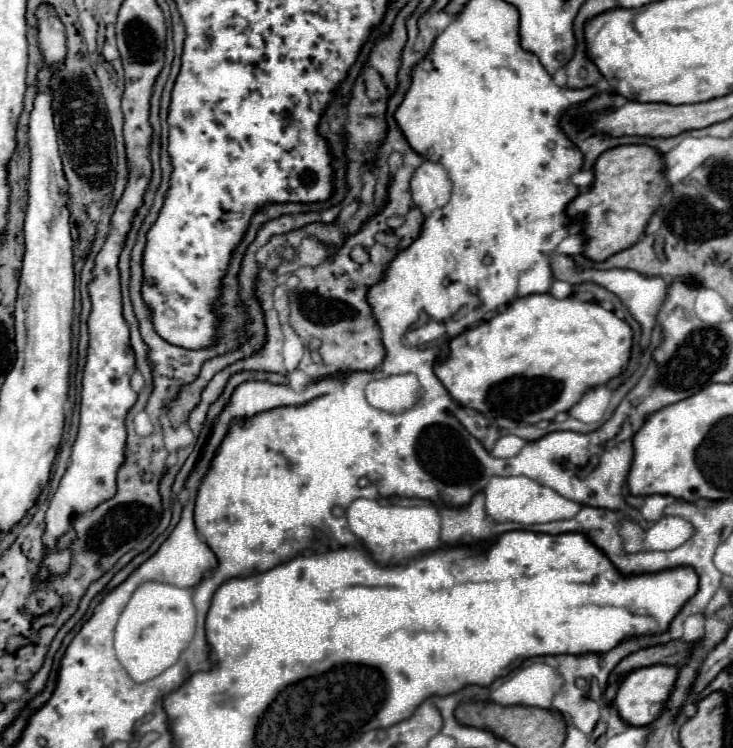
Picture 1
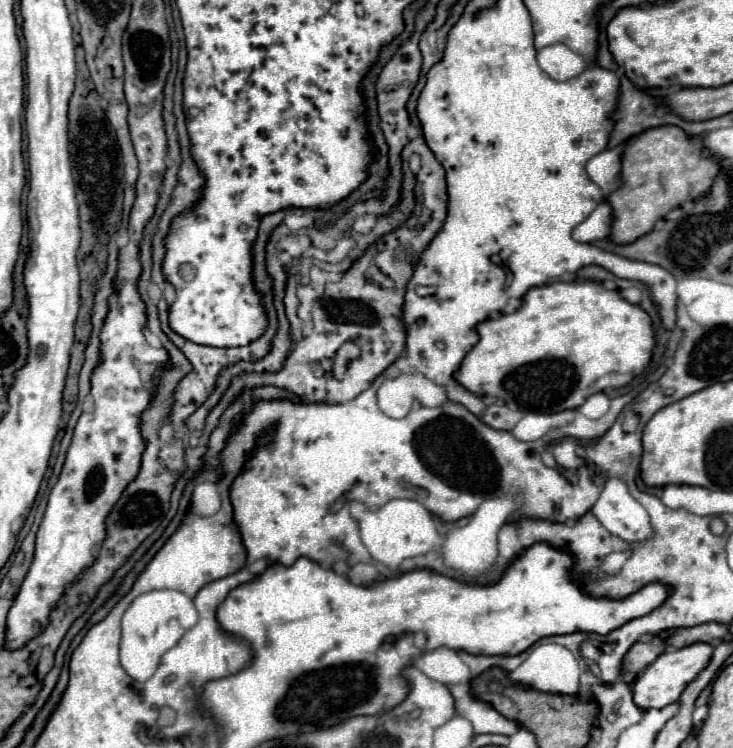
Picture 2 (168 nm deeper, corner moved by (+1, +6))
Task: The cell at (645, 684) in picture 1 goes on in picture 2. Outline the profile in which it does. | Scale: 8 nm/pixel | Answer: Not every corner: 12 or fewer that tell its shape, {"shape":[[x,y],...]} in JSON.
{"shape":[[713,645],[661,653],[635,677],[641,709],[675,703],[709,665]]}

